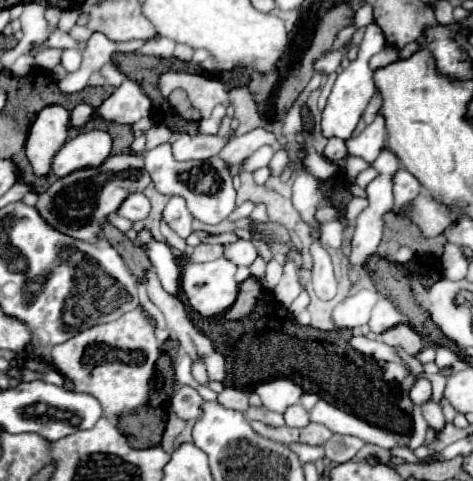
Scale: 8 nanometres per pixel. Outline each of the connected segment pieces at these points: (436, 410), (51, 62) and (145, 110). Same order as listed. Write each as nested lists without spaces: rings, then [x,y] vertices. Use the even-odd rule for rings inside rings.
[[[426,400],[420,408],[422,408],[422,414],[424,414],[428,426],[432,426],[432,428],[436,428],[436,430],[442,430],[442,428],[444,428],[442,408],[440,408],[434,400]]]
[[[60,48],[44,50],[44,52],[40,52],[40,54],[36,56],[36,62],[38,62],[40,68],[44,68],[44,70],[52,70],[54,66],[60,64],[60,56],[62,56],[62,52],[64,52],[64,50],[60,50]]]
[[[124,80],[122,86],[96,108],[96,116],[116,124],[136,124],[150,114],[150,108],[150,98],[140,90],[140,86],[132,84],[132,80]]]

